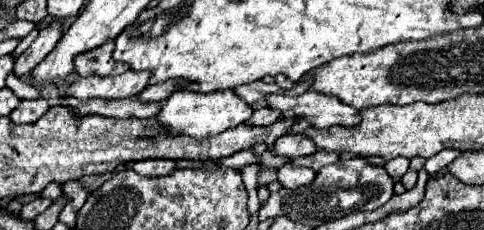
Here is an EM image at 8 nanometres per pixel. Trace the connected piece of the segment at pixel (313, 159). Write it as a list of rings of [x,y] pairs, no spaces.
[[[315,152],[315,154],[309,154],[309,156],[301,156],[301,158],[295,158],[289,162],[289,166],[309,166],[313,168],[315,172],[319,172],[325,164],[333,164],[337,162],[339,154],[327,154],[327,152]]]

